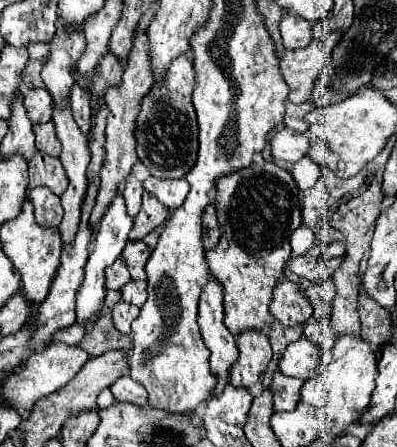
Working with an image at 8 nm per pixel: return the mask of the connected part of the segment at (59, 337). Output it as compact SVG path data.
M77 322L75 326L69 326L67 330L59 330L59 334L55 334L55 342L67 342L69 346L77 346L81 338L85 336L85 332L87 332L87 326Z

